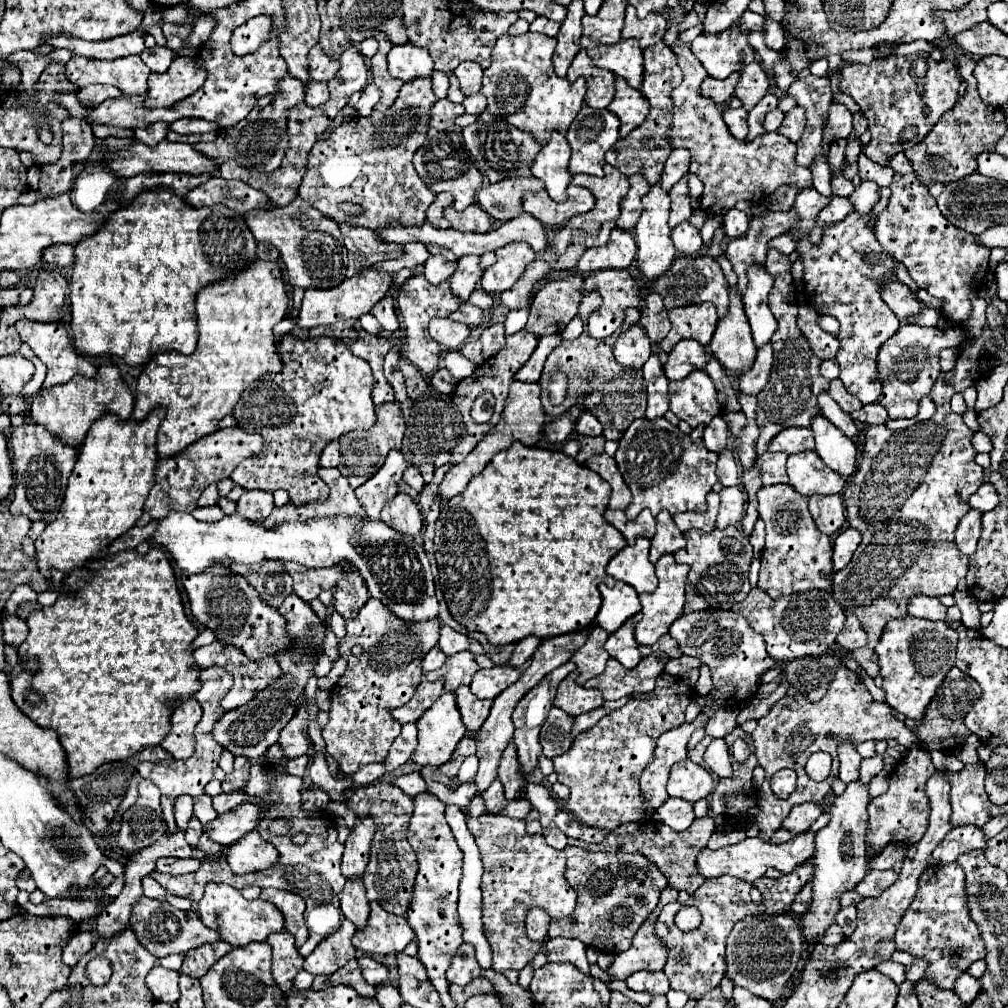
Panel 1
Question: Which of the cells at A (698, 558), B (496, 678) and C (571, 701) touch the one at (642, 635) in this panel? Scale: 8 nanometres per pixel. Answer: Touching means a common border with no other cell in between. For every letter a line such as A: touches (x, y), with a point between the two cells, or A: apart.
A: touches (686, 579)
B: apart
C: apart

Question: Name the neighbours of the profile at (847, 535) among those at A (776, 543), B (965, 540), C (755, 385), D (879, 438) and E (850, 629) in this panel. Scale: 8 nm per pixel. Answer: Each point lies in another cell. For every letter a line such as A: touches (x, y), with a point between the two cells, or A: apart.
A: touches (831, 558)
B: apart
C: apart
D: touches (854, 550)
E: apart

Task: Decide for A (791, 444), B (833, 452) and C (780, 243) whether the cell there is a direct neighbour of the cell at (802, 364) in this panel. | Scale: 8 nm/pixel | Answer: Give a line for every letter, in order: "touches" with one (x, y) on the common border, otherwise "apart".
A: touches (783, 429)
B: touches (812, 418)
C: touches (778, 251)

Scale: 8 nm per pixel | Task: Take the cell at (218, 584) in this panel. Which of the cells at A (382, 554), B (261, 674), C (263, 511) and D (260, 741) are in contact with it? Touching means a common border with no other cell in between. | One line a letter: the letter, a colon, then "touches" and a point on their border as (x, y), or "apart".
A: touches (194, 573)
B: touches (243, 651)
C: apart
D: touches (285, 632)

